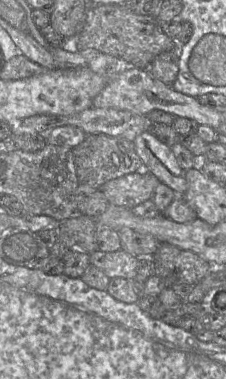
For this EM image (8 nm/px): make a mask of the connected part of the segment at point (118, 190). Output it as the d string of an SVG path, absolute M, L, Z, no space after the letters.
M142 169L116 179L100 187L111 205L133 207L150 200L160 181L151 173Z

